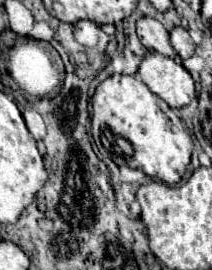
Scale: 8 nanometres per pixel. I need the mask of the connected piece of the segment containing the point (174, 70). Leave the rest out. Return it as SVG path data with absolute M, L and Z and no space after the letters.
M147 52L137 76L171 108L183 108L195 98L195 82L191 74L183 64L177 64L159 52Z

